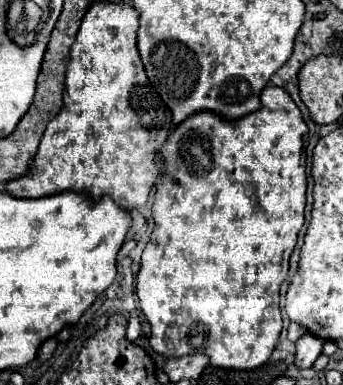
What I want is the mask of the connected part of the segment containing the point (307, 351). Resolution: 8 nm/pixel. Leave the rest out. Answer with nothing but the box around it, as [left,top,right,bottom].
[294,335,324,369]

